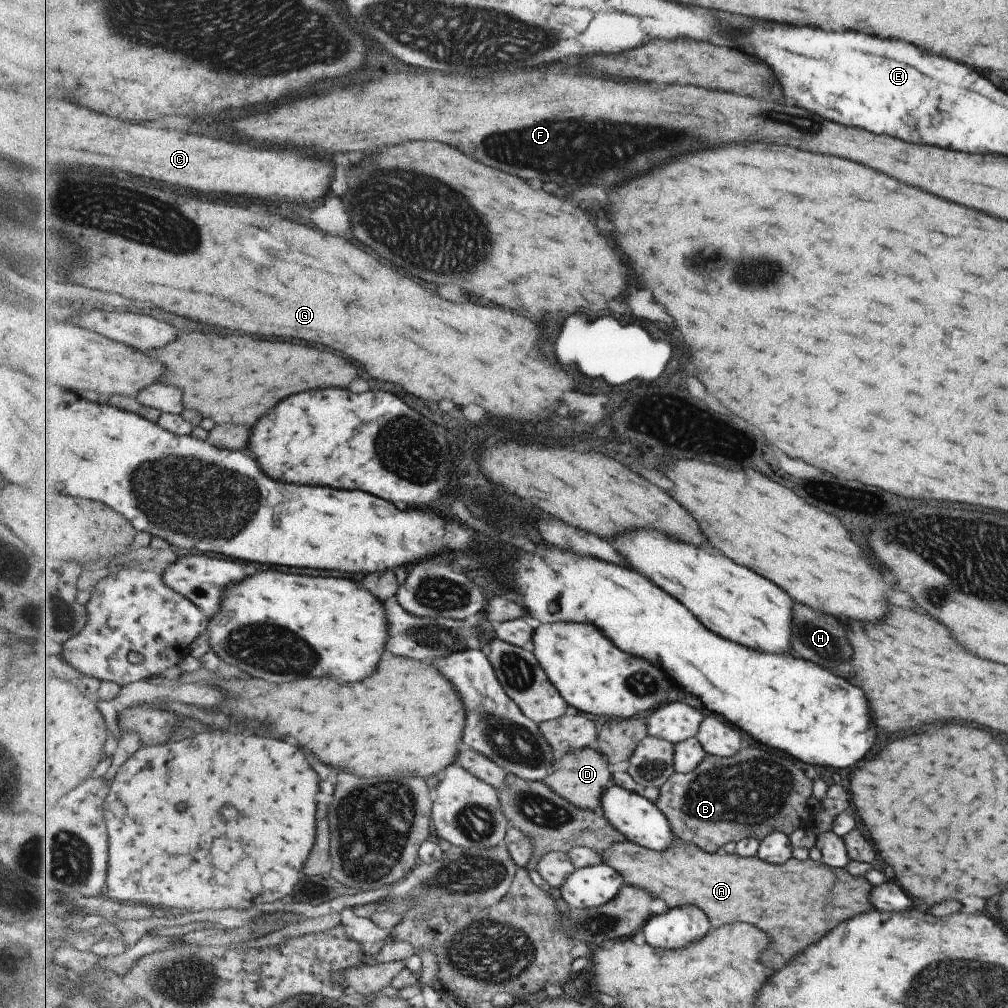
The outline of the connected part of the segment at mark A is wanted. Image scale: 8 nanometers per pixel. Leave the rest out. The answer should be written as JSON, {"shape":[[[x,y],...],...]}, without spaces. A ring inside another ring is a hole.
{"shape":[[[678,837],[667,850],[653,850],[633,841],[621,840],[611,844],[602,857],[607,866],[623,875],[625,885],[647,890],[647,894],[663,900],[669,909],[699,906],[707,913],[713,928],[743,920],[759,926],[775,942],[775,946],[763,956],[763,964],[775,972],[785,968],[789,960],[815,944],[835,924],[871,910],[867,898],[871,884],[866,878],[809,858],[792,858],[783,865],[767,864],[757,856],[708,853],[697,844]],[[773,918],[777,918],[777,924]]]}

